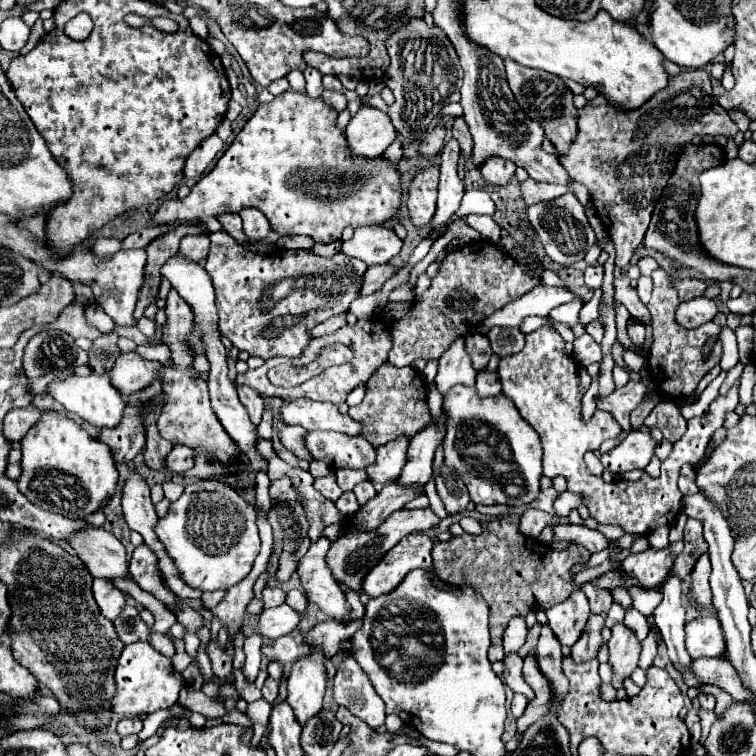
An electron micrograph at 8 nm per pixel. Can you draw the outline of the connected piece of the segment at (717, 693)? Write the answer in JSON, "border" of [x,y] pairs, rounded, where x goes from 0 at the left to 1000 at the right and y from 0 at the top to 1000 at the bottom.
{"border":[[[931,905],[923,910],[923,914],[925,919],[929,917],[937,917],[946,921],[948,931],[944,942],[950,950],[952,950],[960,937],[970,930],[968,922],[948,907]]]}

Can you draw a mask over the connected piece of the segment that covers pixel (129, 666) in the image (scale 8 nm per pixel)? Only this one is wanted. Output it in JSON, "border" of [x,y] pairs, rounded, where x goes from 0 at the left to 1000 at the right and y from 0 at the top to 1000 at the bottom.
{"border":[[[194,848],[167,852],[159,870],[156,884],[151,892],[153,915],[148,926],[148,942],[156,942],[161,947],[172,944],[201,944],[212,937],[222,937],[235,926],[241,892],[228,892],[228,876],[206,861]]]}

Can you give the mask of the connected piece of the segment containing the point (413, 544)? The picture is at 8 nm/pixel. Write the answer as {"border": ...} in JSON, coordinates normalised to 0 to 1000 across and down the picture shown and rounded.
{"border":[[[542,706],[542,709],[532,712],[532,714],[487,757],[487,762],[484,762],[481,772],[479,772],[479,780],[481,780],[489,791],[508,788],[511,783],[519,783],[519,780],[537,765],[540,757],[556,751],[556,754],[561,754],[561,757],[569,762],[569,767],[571,767],[571,772],[574,772],[577,778],[590,780],[590,783],[608,786],[608,778],[606,778],[606,775],[601,775],[601,772],[587,770],[587,767],[579,765],[579,757],[577,757],[577,751],[574,751],[574,741],[571,741],[571,725],[574,725],[574,717],[571,717],[571,712],[563,709],[563,706]]]}

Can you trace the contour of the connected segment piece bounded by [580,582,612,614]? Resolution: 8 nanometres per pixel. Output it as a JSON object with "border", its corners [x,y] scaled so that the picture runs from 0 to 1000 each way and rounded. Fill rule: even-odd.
{"border":[[[772,770],[772,772],[767,775],[767,780],[778,788],[778,794],[780,794],[780,807],[783,807],[786,812],[791,812],[791,810],[804,810],[804,807],[807,807],[807,799],[810,799],[810,786],[807,786],[807,783],[802,783],[799,778],[786,778],[783,770]]]}

